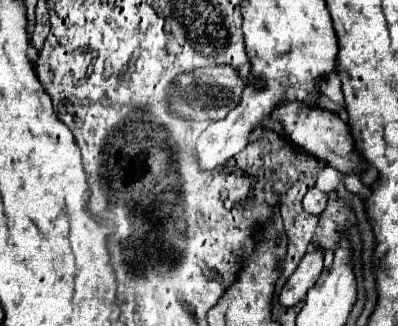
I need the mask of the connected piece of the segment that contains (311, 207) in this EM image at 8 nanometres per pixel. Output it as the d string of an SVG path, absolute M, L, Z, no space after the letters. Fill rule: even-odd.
M311 188L305 198L303 198L303 208L309 212L309 214L321 214L327 206L327 194L317 190L317 188Z

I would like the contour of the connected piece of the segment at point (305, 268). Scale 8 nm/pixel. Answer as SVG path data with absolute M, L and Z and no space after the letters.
M323 250L305 254L303 260L299 262L299 268L285 282L285 286L279 294L279 304L285 308L291 308L291 306L303 302L307 296L307 290L319 280L321 272L323 272Z

